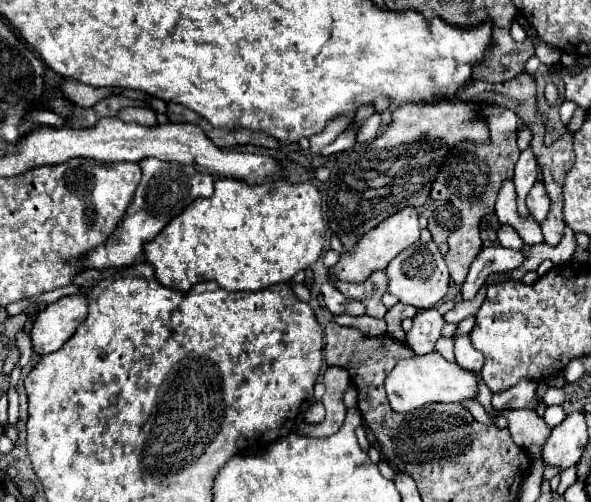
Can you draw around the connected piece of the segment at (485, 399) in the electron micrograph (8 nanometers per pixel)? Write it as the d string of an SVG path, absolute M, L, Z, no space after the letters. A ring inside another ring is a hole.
M475 372L475 374L477 374L477 378L479 378L479 392L477 393L477 400L482 406L484 406L485 410L489 412L491 416L498 416L501 412L493 410L493 407L491 406L491 399L493 396L491 390L489 390L482 380L480 373Z

